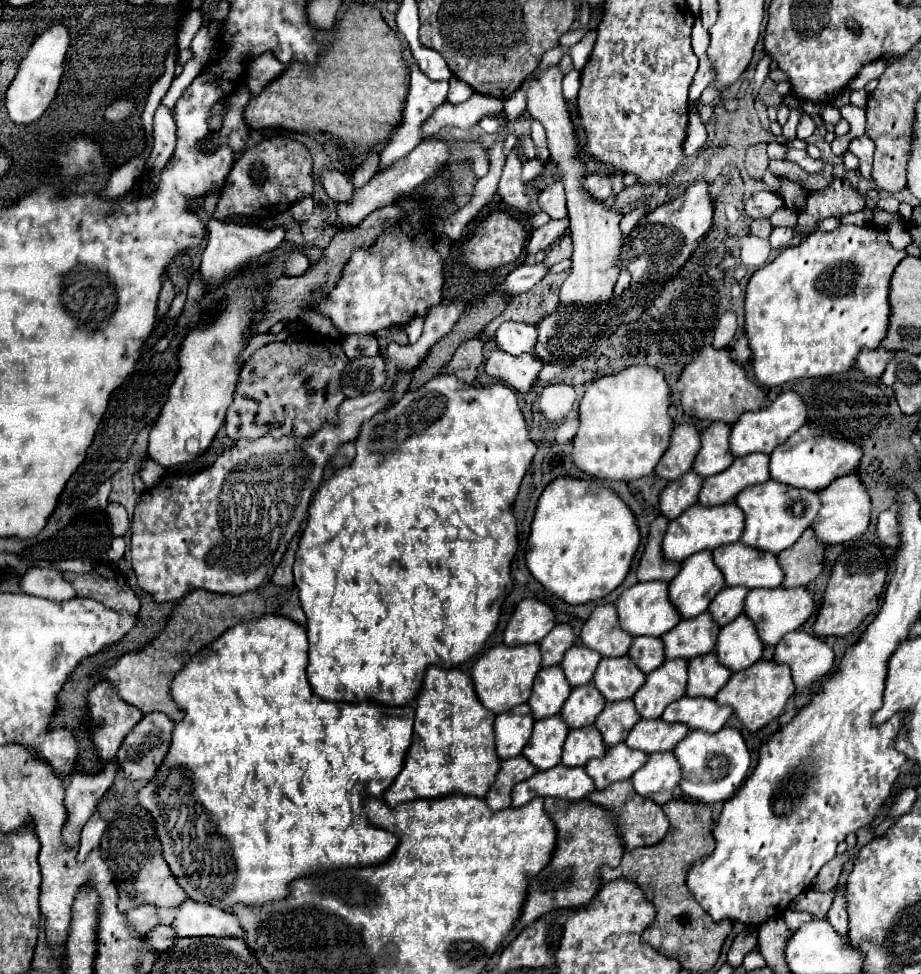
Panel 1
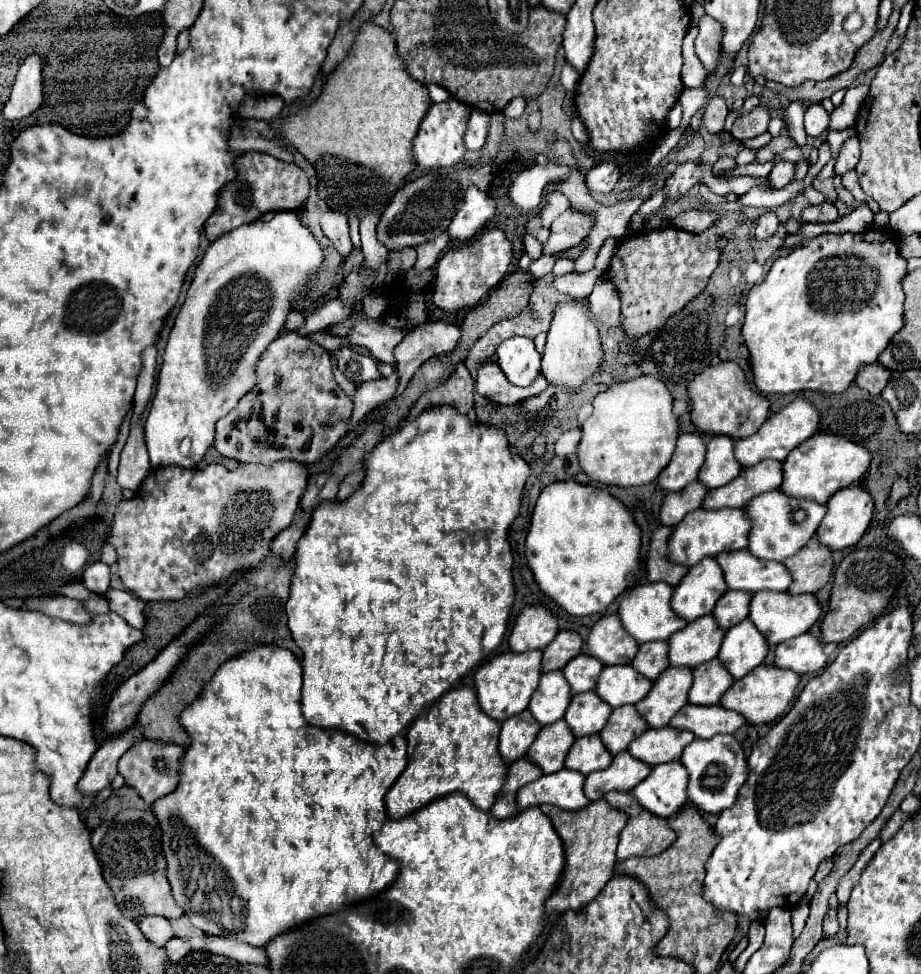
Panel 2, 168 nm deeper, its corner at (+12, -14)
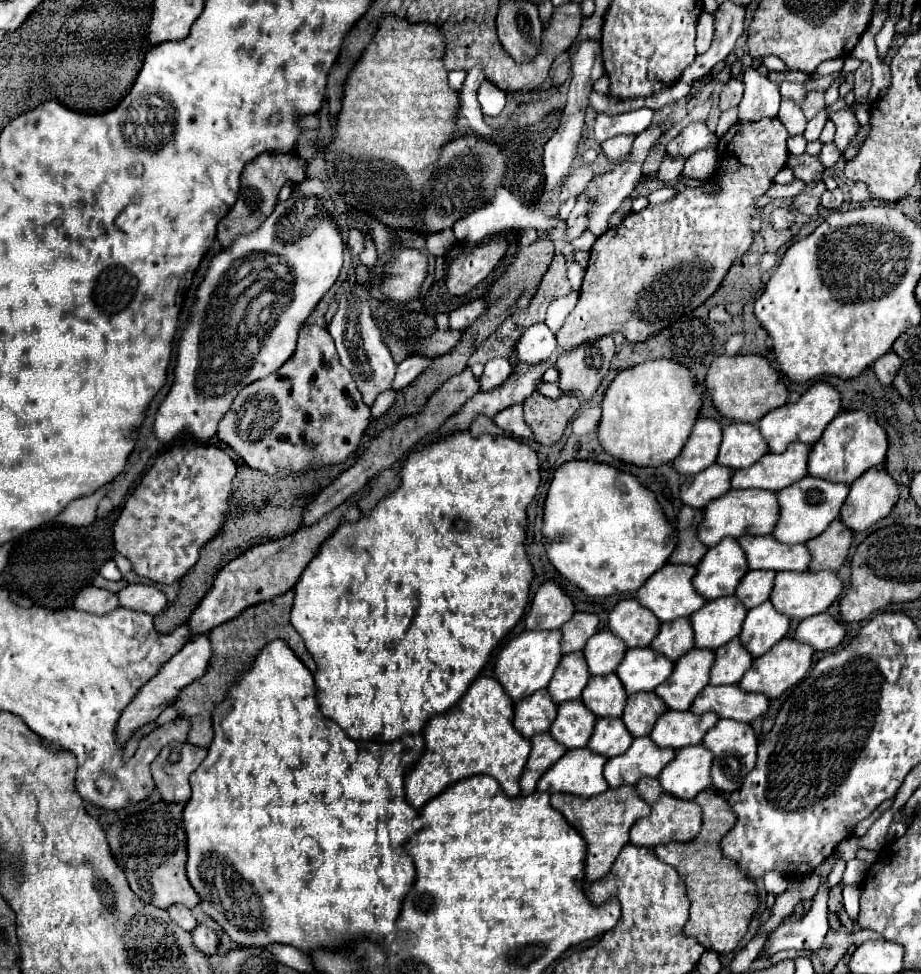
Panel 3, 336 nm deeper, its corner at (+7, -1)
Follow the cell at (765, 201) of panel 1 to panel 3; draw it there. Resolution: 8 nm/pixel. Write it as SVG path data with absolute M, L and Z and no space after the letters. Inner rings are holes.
M779 207L779 209L775 209L773 215L771 215L771 219L773 219L773 227L775 227L777 231L781 231L781 229L789 229L789 227L795 223L793 213L791 213L791 209L787 209L787 207Z

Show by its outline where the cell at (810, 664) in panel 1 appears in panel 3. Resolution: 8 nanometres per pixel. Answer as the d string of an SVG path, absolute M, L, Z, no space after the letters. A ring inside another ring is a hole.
M817 613L799 623L795 631L795 639L801 643L809 643L815 651L831 651L845 637L845 625L837 617L829 613Z

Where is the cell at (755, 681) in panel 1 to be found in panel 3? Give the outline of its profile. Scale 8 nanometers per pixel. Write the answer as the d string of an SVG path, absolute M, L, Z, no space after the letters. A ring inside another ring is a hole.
M785 637L777 645L773 645L771 651L767 651L765 655L761 655L753 661L751 669L743 675L739 687L747 689L749 693L765 693L767 697L777 699L781 693L785 693L789 687L793 687L795 683L799 683L805 677L805 673L809 671L811 663L813 663L813 659L811 659L813 653L815 653L815 649L811 645L799 643L793 637Z

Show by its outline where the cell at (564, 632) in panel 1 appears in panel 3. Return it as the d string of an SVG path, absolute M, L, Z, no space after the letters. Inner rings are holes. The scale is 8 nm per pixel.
M577 611L573 615L573 619L567 621L561 629L563 631L563 641L561 641L563 653L581 651L585 647L587 639L597 633L597 627L599 627L599 617L597 615Z

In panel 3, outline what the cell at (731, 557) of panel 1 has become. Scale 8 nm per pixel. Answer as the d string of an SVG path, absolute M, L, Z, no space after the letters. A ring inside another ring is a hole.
M743 535L739 539L749 569L765 571L807 571L811 553L805 545L785 545L773 535Z

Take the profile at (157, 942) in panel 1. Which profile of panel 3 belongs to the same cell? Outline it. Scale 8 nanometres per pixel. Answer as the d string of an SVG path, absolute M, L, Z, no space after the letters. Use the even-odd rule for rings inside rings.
M199 925L193 933L193 943L197 945L197 949L201 949L205 955L215 955L219 949L219 935L207 927L207 925Z

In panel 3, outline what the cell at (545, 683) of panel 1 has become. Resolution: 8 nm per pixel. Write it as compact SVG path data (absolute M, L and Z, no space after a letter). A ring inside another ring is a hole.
M573 651L565 655L559 667L555 669L551 683L549 683L549 693L551 697L555 697L555 703L579 699L589 677L591 675L587 669L585 655L581 651Z

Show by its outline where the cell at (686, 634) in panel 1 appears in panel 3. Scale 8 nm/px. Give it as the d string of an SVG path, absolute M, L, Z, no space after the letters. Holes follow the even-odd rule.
M735 595L707 601L705 607L691 615L695 647L717 649L725 645L727 641L741 633L745 615L747 609Z

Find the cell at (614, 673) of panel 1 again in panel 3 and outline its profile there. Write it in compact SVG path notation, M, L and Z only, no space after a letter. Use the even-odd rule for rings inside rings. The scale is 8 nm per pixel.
M633 647L627 649L625 659L615 673L623 681L627 693L655 691L655 687L673 673L673 665L671 659L651 647Z

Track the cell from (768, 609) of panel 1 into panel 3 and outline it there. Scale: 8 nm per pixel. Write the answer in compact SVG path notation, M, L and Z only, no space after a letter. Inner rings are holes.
M779 571L775 577L773 593L769 599L777 607L779 613L785 613L787 617L801 621L803 617L823 613L841 595L841 591L843 591L843 581L837 577L837 573L831 573L831 571L819 571L819 573Z

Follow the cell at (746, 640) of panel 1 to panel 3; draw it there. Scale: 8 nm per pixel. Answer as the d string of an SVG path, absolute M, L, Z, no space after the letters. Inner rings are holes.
M765 601L761 607L753 607L747 611L739 639L753 657L761 657L787 635L789 625L791 619L783 613L777 613L771 601Z

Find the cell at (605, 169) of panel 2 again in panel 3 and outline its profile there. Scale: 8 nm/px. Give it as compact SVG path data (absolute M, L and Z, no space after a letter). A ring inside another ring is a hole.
M615 135L607 141L603 141L603 153L611 159L611 161L623 161L633 145L633 135Z

